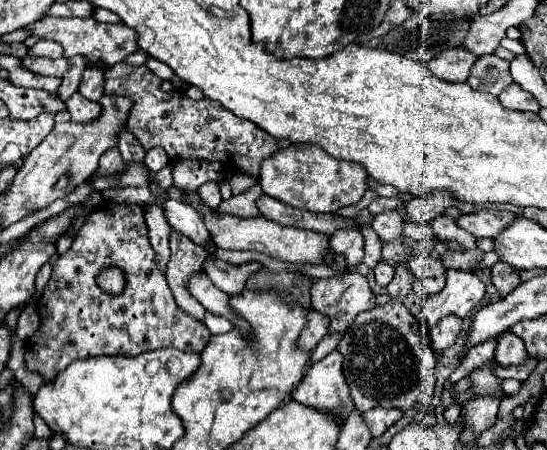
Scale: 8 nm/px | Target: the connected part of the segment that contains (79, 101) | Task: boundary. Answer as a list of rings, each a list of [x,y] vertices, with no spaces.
[[[79,91],[73,93],[73,97],[69,97],[65,101],[65,107],[71,113],[71,121],[75,121],[75,123],[89,123],[101,113],[99,103],[87,101]]]

